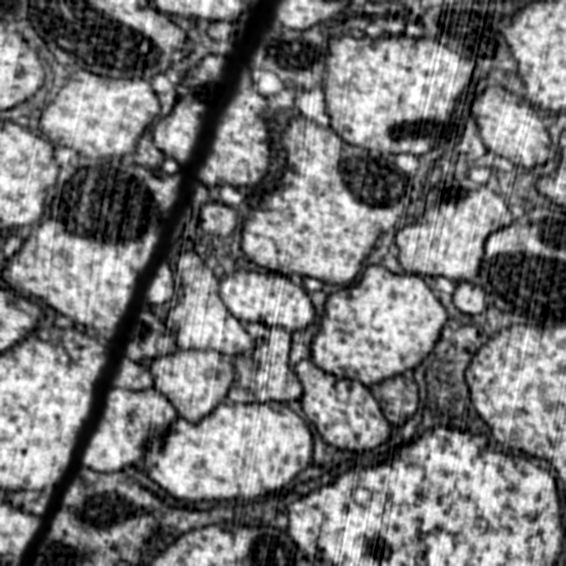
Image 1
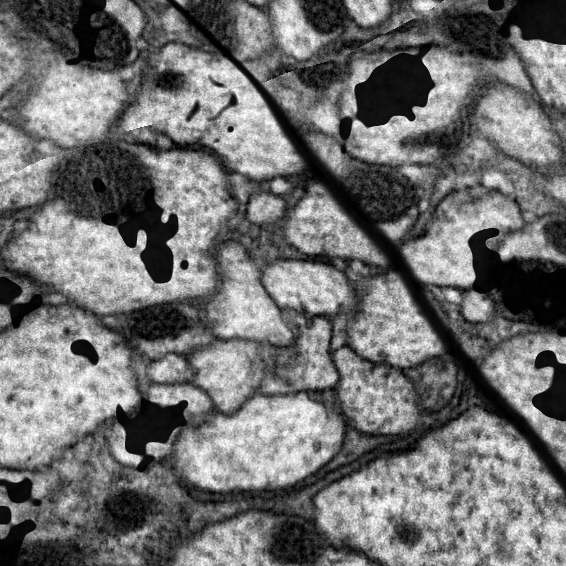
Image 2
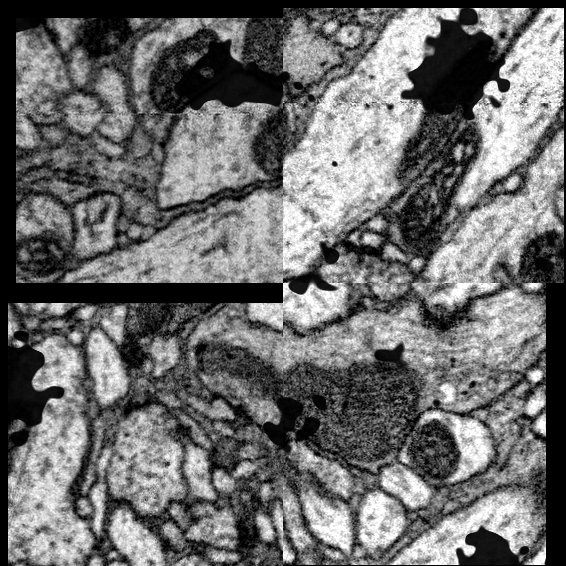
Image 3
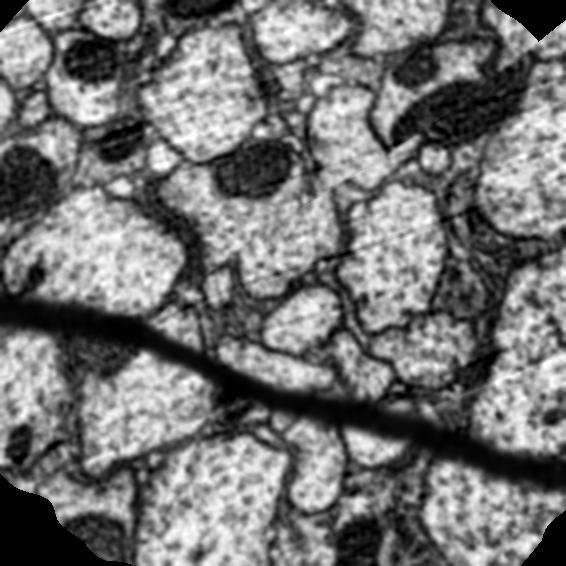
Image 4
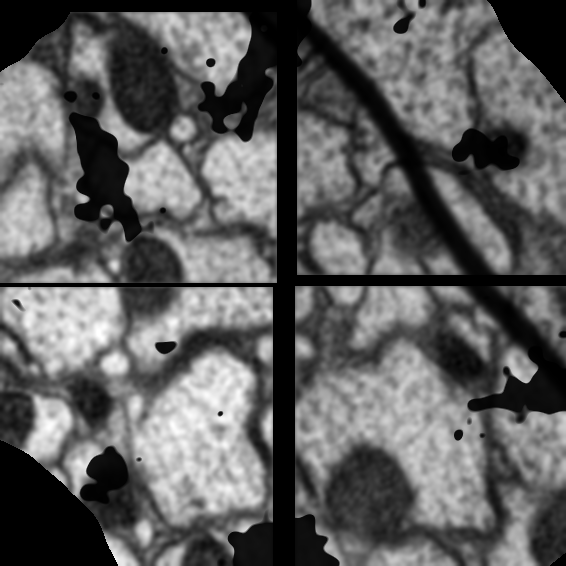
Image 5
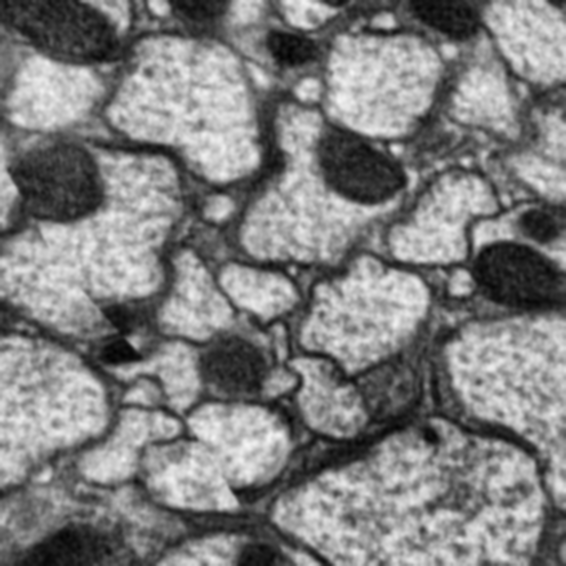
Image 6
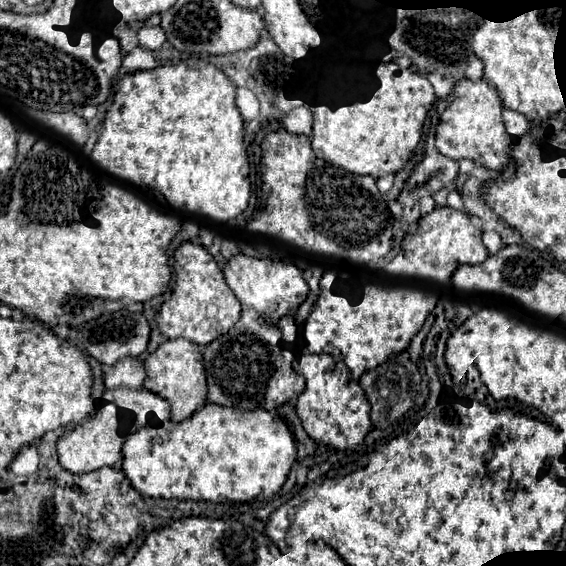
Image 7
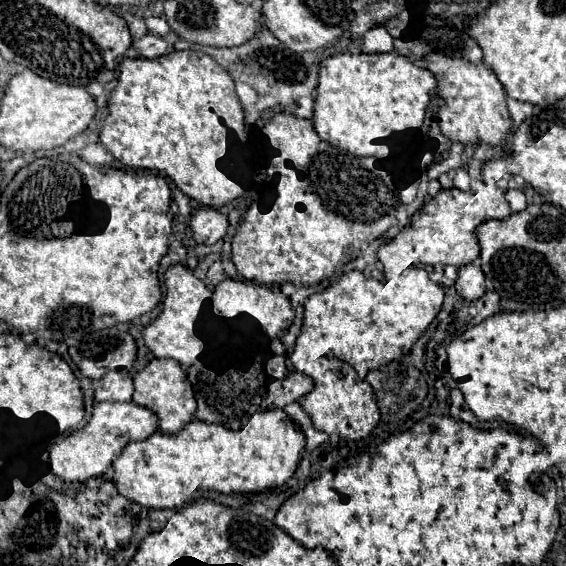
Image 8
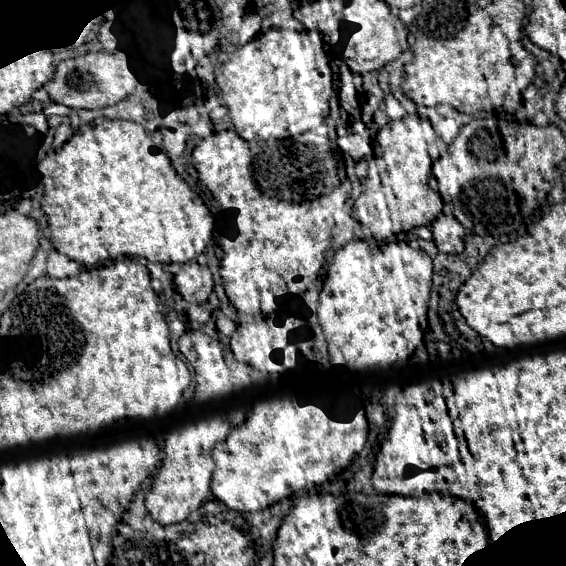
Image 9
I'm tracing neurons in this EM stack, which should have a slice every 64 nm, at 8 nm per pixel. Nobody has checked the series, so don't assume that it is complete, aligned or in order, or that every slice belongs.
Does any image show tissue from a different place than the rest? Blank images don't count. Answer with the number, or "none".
3

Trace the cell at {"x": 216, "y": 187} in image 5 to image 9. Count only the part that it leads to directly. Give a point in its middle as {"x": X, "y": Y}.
{"x": 375, "y": 311}

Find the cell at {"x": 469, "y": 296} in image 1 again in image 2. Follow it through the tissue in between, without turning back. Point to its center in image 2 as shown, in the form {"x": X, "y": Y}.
{"x": 478, "y": 307}

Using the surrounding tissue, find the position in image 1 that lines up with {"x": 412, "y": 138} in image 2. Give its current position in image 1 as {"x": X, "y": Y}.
{"x": 400, "y": 126}

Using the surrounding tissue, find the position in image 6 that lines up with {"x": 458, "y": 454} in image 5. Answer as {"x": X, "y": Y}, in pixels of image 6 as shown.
{"x": 57, "y": 299}

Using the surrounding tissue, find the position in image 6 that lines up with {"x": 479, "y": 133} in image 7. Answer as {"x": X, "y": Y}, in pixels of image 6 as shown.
{"x": 485, "y": 99}

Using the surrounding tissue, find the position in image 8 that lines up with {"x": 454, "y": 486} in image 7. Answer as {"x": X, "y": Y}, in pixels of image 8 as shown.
{"x": 447, "y": 497}

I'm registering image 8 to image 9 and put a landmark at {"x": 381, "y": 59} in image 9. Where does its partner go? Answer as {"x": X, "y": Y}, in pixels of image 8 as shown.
{"x": 470, "y": 131}

